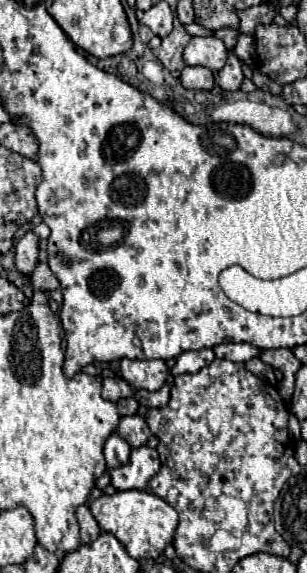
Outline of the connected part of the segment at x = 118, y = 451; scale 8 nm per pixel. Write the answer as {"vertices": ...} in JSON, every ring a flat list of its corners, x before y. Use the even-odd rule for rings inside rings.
{"vertices":[[113,434,107,444,105,444,105,460,109,468,119,468,123,464,129,462,129,454,131,454,131,446,127,442,123,442,123,438,119,438,119,434]]}

